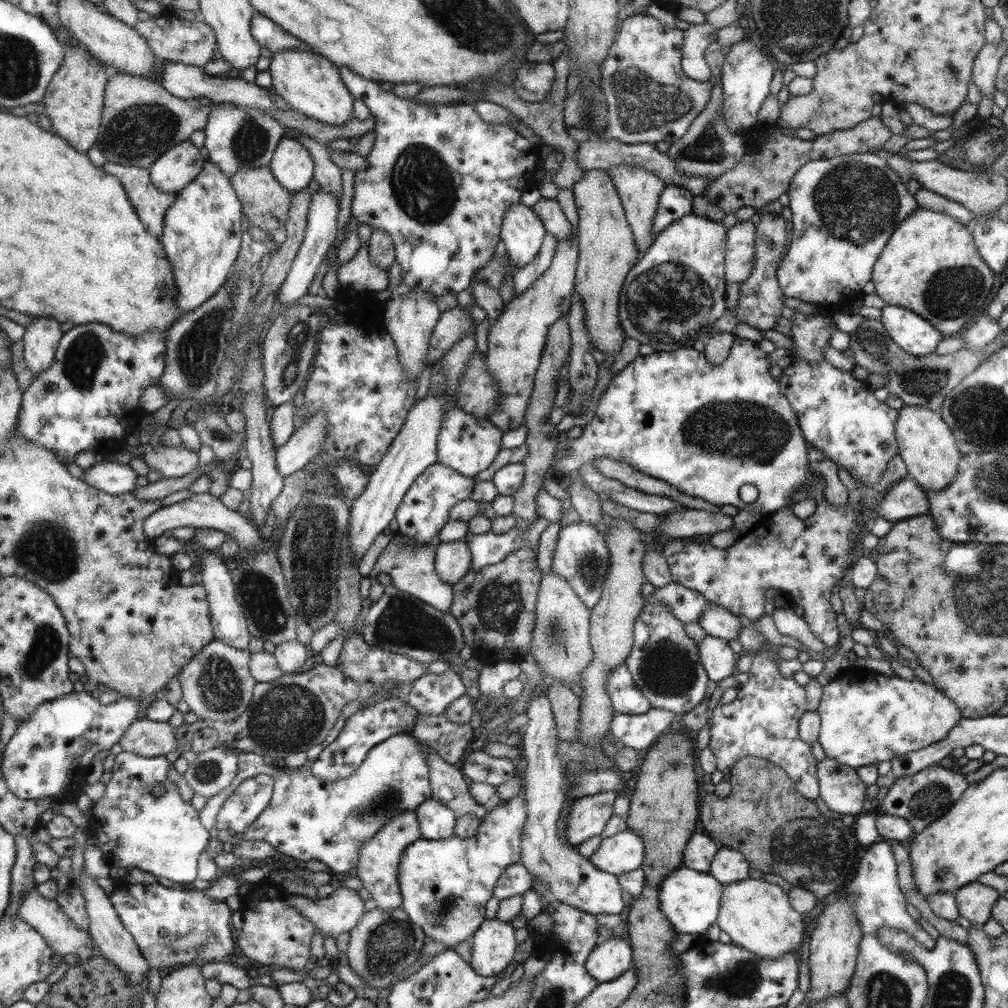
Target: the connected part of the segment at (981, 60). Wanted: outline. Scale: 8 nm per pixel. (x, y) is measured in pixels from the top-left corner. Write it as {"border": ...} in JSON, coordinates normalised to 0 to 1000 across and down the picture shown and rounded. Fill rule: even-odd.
{"border":[[[995,40],[989,45],[978,43],[973,51],[969,53],[969,57],[965,63],[964,80],[969,85],[972,93],[984,95],[988,88],[985,84],[987,81],[987,73],[989,73],[989,65],[991,60],[999,53],[999,45]]]}

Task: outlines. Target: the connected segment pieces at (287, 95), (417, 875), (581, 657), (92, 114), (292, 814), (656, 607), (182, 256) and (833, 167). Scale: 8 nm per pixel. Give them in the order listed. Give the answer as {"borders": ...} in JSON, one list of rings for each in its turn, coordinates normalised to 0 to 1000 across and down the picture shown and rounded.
{"borders":[[[[293,50],[273,53],[264,70],[269,76],[269,88],[283,99],[287,108],[320,123],[338,124],[350,117],[351,97],[337,78],[334,65],[321,56]]],[[[518,771],[516,773],[518,786],[484,804],[469,830],[455,831],[449,828],[434,833],[416,831],[401,841],[394,868],[399,893],[397,902],[403,905],[410,917],[416,918],[421,925],[421,931],[436,935],[442,941],[449,941],[458,935],[465,934],[480,914],[479,901],[481,895],[487,891],[487,885],[491,883],[491,875],[496,871],[501,860],[515,855],[516,823],[521,813],[520,773]]],[[[546,565],[537,572],[530,610],[532,613],[524,649],[531,655],[538,671],[545,671],[547,675],[557,678],[574,674],[589,653],[584,637],[585,605],[568,589],[566,583],[563,582],[563,577]]],[[[81,46],[66,49],[63,65],[49,84],[43,97],[46,114],[52,121],[53,131],[67,139],[78,151],[87,152],[95,145],[101,124],[103,99],[110,72],[100,61]]],[[[395,727],[374,738],[362,749],[361,756],[350,768],[332,776],[316,774],[303,761],[295,762],[295,767],[287,769],[281,765],[282,761],[262,759],[260,751],[250,746],[239,746],[222,738],[214,741],[227,743],[234,748],[235,768],[225,782],[204,794],[198,806],[202,820],[208,822],[212,819],[218,800],[241,774],[264,768],[271,773],[266,799],[241,825],[227,830],[225,841],[237,834],[263,834],[293,853],[320,855],[330,870],[337,870],[340,865],[346,865],[353,859],[354,842],[386,812],[402,805],[411,806],[415,798],[429,792],[421,751],[425,740],[416,737],[408,728]]],[[[644,598],[627,621],[627,643],[619,655],[627,676],[648,702],[665,704],[672,711],[695,696],[701,672],[695,661],[693,639],[679,626],[676,616],[660,600]]],[[[203,160],[194,179],[175,191],[175,198],[163,213],[163,226],[158,239],[171,263],[175,283],[173,303],[177,312],[187,312],[209,297],[226,277],[238,248],[241,231],[239,215],[241,204],[229,179],[210,160]]],[[[846,152],[844,154],[827,155],[823,158],[804,159],[787,174],[780,192],[784,200],[782,205],[786,212],[784,218],[786,230],[783,246],[770,266],[770,277],[778,294],[781,294],[781,296],[791,296],[795,300],[809,302],[813,308],[820,302],[824,303],[822,306],[838,306],[846,302],[846,300],[843,300],[844,294],[852,292],[852,288],[865,276],[864,264],[868,264],[868,258],[871,258],[873,251],[877,249],[878,241],[884,236],[886,228],[911,205],[911,202],[908,202],[908,198],[906,198],[906,194],[898,190],[898,185],[894,183],[892,176],[868,152]]]]}

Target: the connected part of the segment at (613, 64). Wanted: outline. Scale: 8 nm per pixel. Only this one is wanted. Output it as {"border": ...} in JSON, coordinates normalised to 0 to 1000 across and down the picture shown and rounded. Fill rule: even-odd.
{"border":[[[627,14],[619,19],[594,71],[595,91],[600,99],[600,104],[602,104],[602,122],[599,127],[602,131],[601,137],[614,139],[623,144],[640,141],[649,144],[651,141],[668,142],[674,140],[683,131],[687,120],[694,114],[703,101],[705,86],[713,82],[724,45],[715,46],[709,41],[701,46],[698,51],[698,59],[703,66],[704,76],[695,81],[680,75],[678,68],[675,66],[678,39],[679,33],[672,27],[658,26],[642,14]]]}

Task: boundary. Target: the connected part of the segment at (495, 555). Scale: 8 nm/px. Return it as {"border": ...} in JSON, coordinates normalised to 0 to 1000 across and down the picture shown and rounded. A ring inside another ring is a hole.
{"border":[[[535,513],[529,520],[525,520],[521,528],[510,523],[500,530],[488,530],[485,527],[475,531],[463,529],[461,537],[467,549],[467,565],[473,567],[476,563],[496,559],[508,548],[516,546],[518,542],[530,546],[537,529],[545,520],[543,516]]]}

